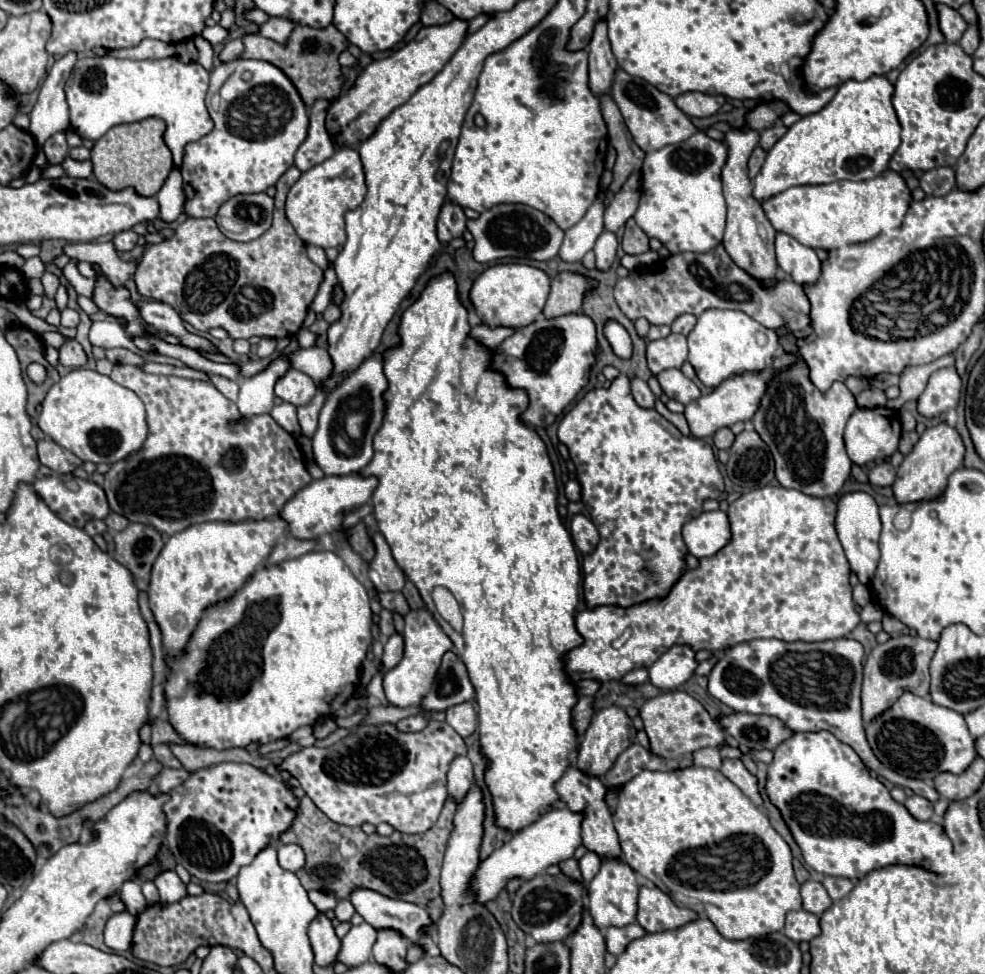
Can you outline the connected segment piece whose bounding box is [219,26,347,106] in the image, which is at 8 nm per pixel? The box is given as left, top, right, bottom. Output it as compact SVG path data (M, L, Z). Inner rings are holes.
M301 26L301 34L297 34L297 44L291 42L287 46L281 46L273 40L267 40L259 34L249 34L243 36L239 46L235 46L235 40L229 40L219 58L221 62L231 62L235 58L255 58L255 60L265 60L275 64L277 68L281 68L291 80L297 82L297 88L301 88L301 98L307 106L311 106L317 98L325 98L325 100L333 100L339 96L341 90L341 66L337 62L337 56L347 48L347 40L345 36L335 28L335 26L327 26L323 30L315 30L309 26Z

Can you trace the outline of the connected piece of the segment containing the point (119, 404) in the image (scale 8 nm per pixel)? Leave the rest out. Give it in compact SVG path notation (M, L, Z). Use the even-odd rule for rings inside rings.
M75 368L63 376L43 400L37 426L53 442L79 456L83 462L113 464L139 450L147 438L145 406L141 398L125 386L115 384L109 376L95 370Z

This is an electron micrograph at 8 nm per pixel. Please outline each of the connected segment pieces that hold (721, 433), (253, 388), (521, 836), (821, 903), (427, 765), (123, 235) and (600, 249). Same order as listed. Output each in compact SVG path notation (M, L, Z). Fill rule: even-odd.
M721 428L721 430L717 430L715 436L713 436L713 442L715 442L715 446L717 446L719 450L729 450L731 444L733 444L733 440L735 440L735 436L733 436L733 432L731 432L729 428Z
M275 358L265 372L261 372L253 378L241 380L237 406L239 406L239 412L243 414L243 418L271 412L271 408L275 406L273 404L273 398L275 398L273 386L275 386L277 378L281 378L289 368L291 366L287 360Z
M567 808L545 812L539 820L517 832L511 842L495 850L487 860L479 864L479 870L473 878L473 890L477 892L477 900L483 904L493 900L509 878L515 876L533 878L541 874L547 866L571 858L579 844L581 844L581 814L573 814Z
M807 880L805 884L801 884L801 898L803 898L803 910L813 912L817 916L821 916L831 906L827 890L823 888L821 882L815 880Z
M429 720L425 730L415 734L397 732L393 724L357 726L347 738L329 748L303 748L301 752L289 756L283 762L283 768L289 770L301 782L301 788L317 804L317 808L323 810L337 824L361 826L363 822L369 822L377 826L381 822L387 822L399 832L421 834L423 830L429 830L435 824L447 798L447 768L451 760L461 754L467 754L463 738L447 722Z
M127 230L127 232L119 232L119 234L115 236L113 244L115 244L117 250L131 250L131 248L137 244L137 238L139 238L139 236L137 236L133 230Z
M605 230L605 232L597 238L597 244L595 244L593 252L595 252L595 258L597 258L597 268L599 268L599 270L607 270L607 268L613 264L617 246L619 246L619 242L617 242L617 236L615 236L613 232L607 232L607 230Z

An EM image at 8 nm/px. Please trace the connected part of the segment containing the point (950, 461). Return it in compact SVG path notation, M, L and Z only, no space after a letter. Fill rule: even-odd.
M945 422L927 428L921 434L915 448L905 456L905 460L897 468L897 478L893 484L893 494L897 502L903 504L903 502L919 502L919 500L937 498L945 490L949 474L963 464L963 454L965 454L965 446L955 428L951 428Z

